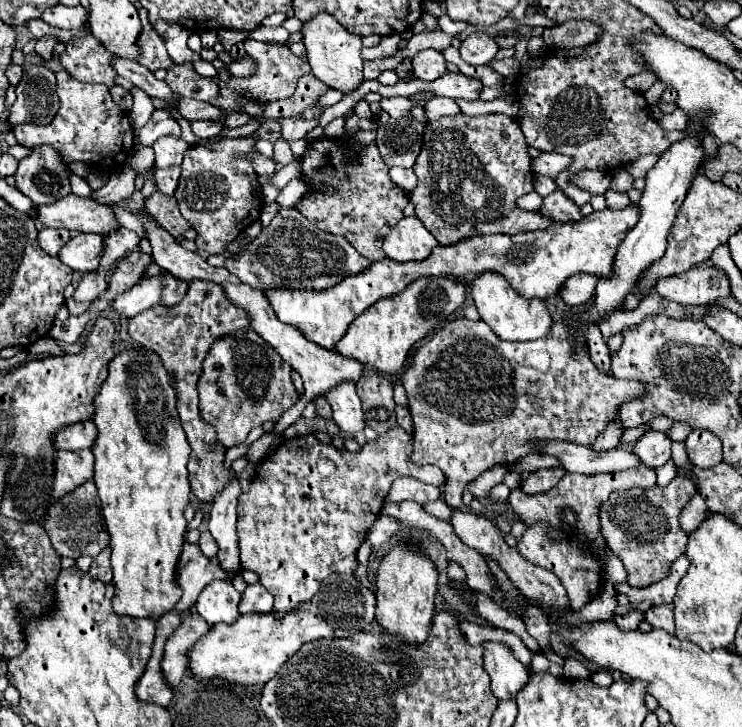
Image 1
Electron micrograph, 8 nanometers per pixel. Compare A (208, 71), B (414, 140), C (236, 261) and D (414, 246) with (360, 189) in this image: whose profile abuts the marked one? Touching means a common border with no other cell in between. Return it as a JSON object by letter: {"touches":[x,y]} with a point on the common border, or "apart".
{"A":"apart","B":{"touches":[380,155]},"C":{"touches":[333,234]},"D":{"touches":[386,235]}}

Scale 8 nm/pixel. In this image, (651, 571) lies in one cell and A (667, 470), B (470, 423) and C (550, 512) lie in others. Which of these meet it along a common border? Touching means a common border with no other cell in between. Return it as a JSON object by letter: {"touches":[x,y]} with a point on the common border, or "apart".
{"A":{"touches":[667,484]},"B":"apart","C":{"touches":[607,500]}}

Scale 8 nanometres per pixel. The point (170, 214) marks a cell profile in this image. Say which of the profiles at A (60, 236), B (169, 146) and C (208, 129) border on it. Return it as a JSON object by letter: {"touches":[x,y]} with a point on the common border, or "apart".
{"A":"apart","B":"apart","C":"apart"}

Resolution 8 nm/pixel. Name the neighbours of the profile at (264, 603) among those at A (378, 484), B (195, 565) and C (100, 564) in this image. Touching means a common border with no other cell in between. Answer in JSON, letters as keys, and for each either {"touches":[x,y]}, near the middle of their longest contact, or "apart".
{"A":{"touches":[269,593]},"B":"apart","C":"apart"}

